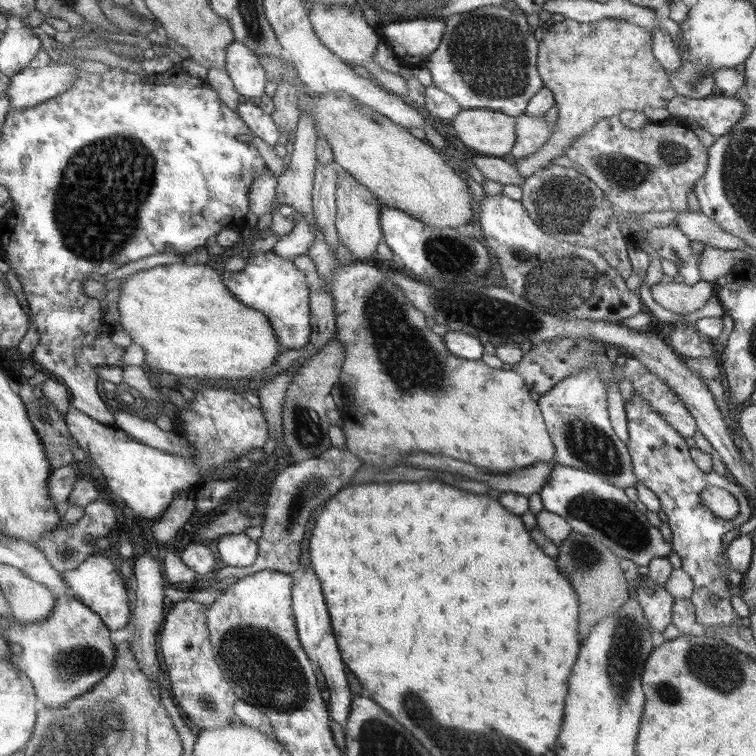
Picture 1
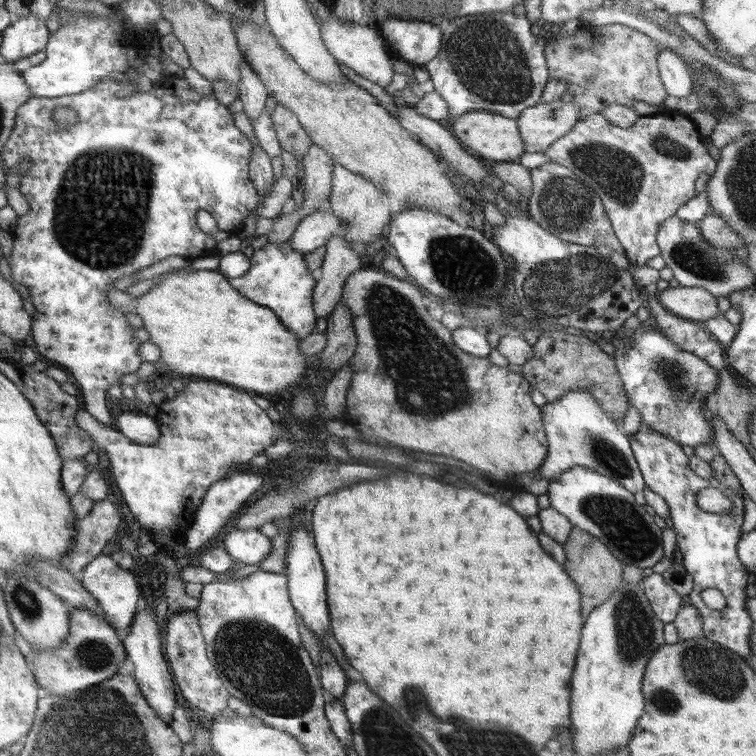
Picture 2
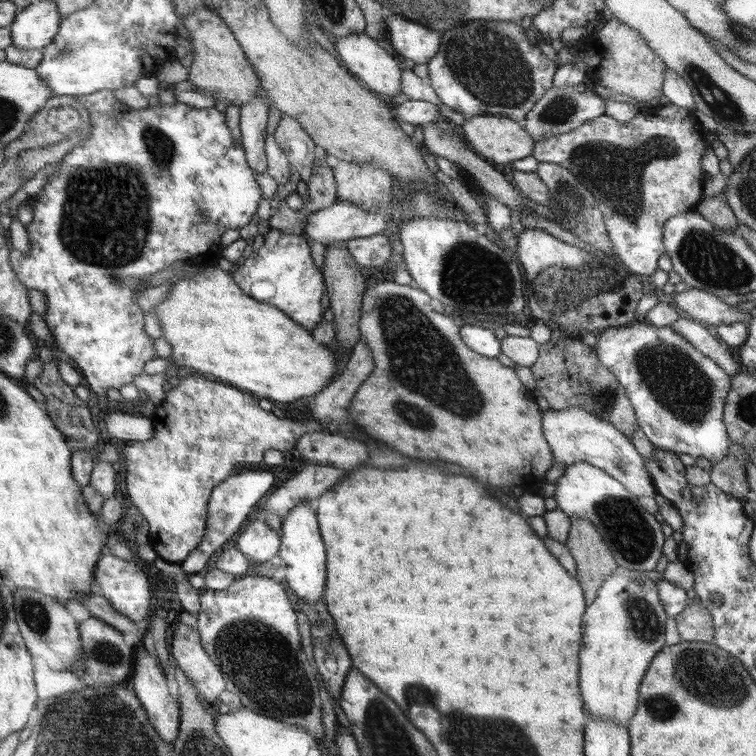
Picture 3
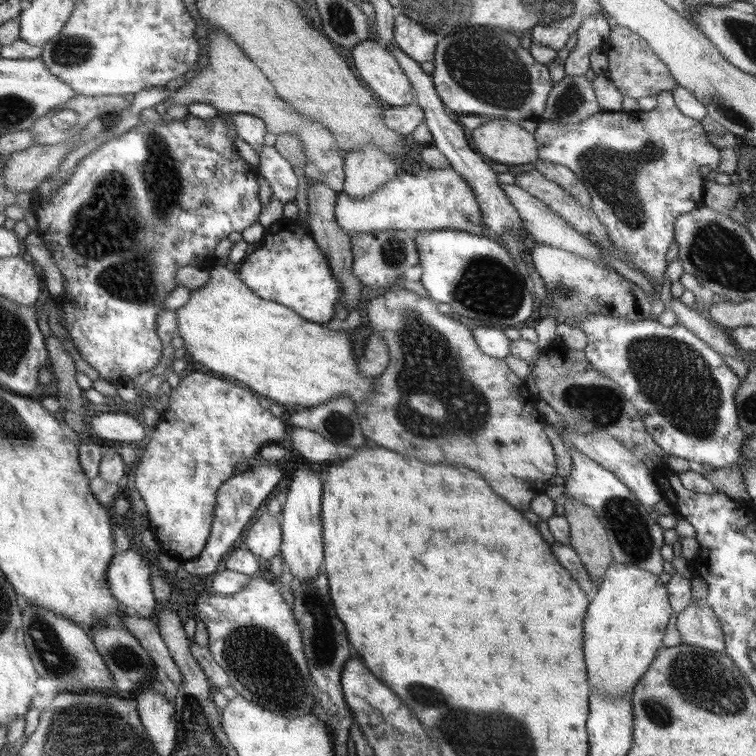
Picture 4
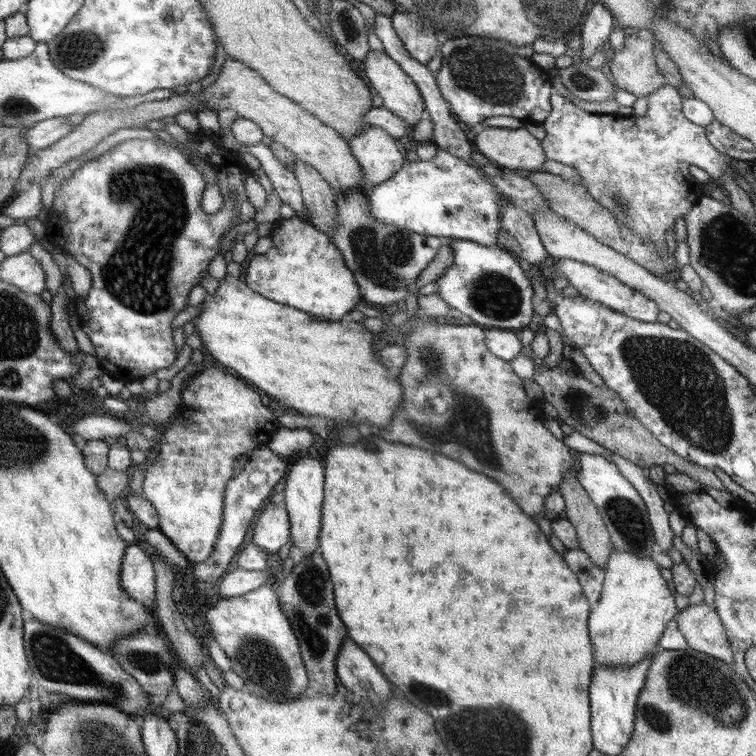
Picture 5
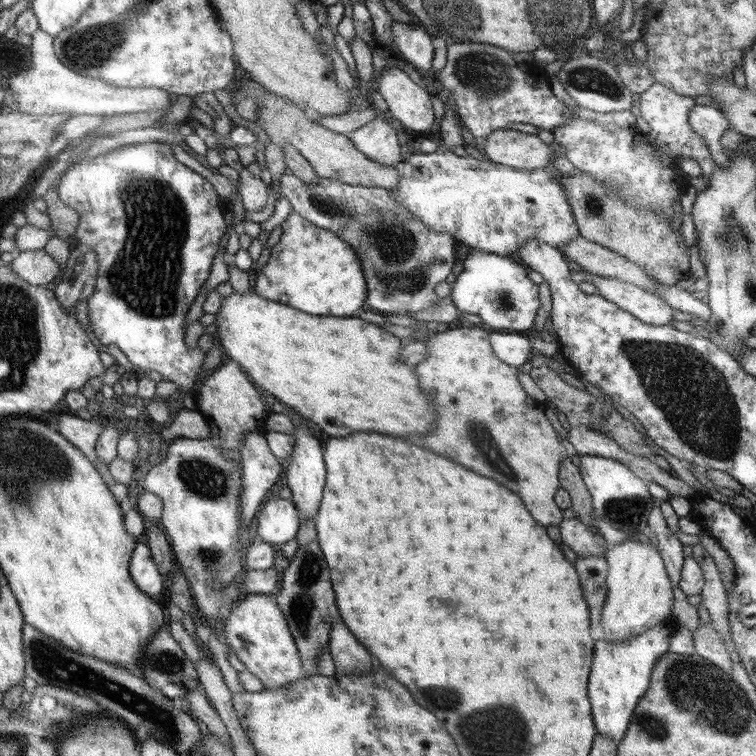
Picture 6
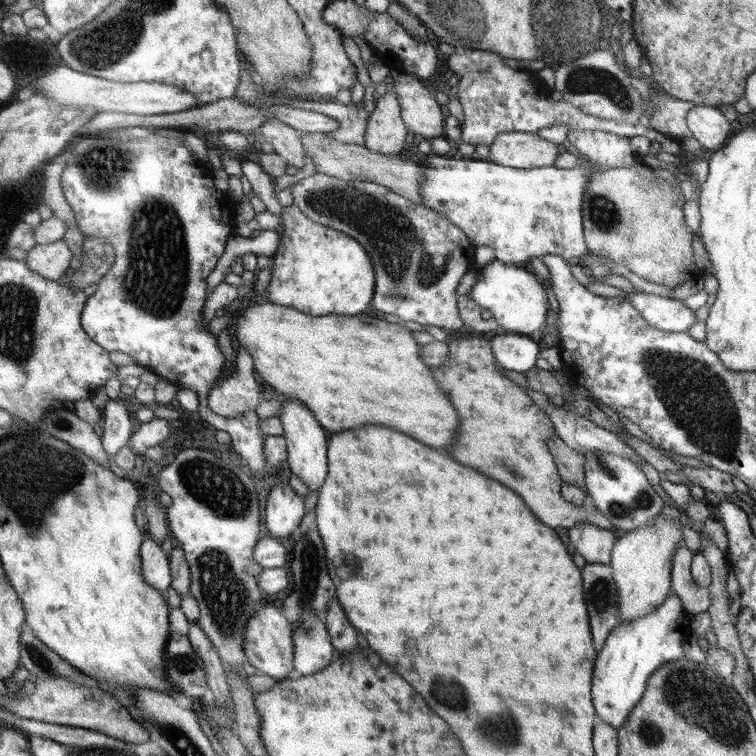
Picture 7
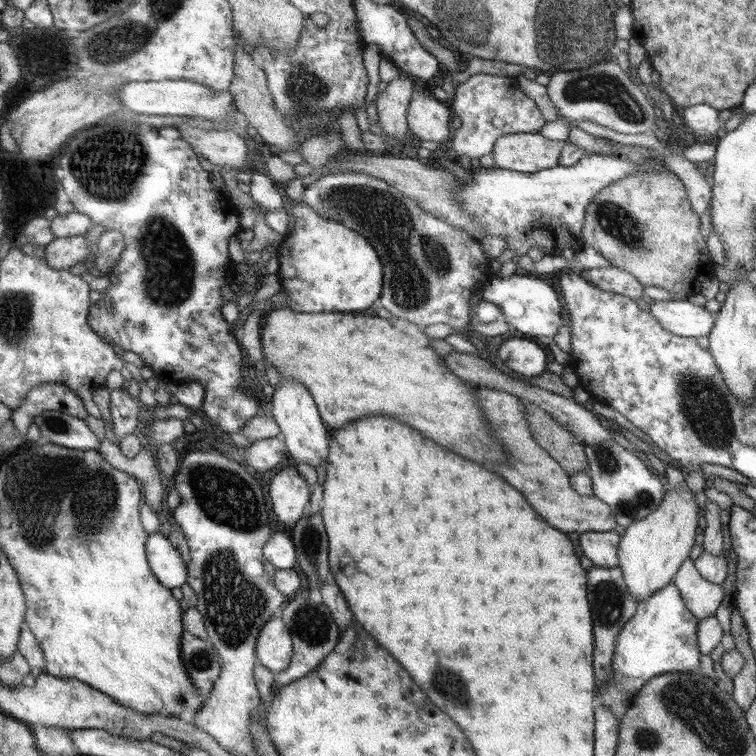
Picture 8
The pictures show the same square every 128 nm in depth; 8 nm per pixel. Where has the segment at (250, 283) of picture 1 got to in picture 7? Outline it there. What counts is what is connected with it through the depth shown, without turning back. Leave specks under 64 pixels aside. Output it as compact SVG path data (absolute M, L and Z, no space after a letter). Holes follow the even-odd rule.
M295 204L284 207L280 216L284 233L272 247L273 264L266 298L317 317L365 313L376 289L373 260L365 247L342 231L314 222Z

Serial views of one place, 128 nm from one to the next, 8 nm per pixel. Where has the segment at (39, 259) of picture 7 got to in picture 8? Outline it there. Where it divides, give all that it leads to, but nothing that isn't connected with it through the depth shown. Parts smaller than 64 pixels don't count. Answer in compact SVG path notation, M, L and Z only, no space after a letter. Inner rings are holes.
M86 235L55 238L45 246L44 260L54 270L70 269L74 265L86 262L89 252Z

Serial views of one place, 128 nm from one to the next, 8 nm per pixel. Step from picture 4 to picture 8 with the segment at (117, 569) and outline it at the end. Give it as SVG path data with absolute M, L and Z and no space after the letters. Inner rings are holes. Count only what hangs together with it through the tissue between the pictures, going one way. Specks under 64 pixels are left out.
M165 531L150 534L148 544L149 565L162 586L180 588L188 581L189 571L180 550L169 541Z

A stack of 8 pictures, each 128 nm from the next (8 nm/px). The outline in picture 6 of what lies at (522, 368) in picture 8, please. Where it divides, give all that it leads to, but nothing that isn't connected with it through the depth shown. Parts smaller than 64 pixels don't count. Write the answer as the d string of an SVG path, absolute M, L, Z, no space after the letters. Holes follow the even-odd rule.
M494 331L490 333L490 342L493 343L494 354L502 362L518 368L530 359L530 338L514 331Z

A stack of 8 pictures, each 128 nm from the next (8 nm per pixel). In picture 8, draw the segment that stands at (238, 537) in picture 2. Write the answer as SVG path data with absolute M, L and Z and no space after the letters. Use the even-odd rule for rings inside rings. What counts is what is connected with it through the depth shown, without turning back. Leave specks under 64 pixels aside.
M292 465L272 478L269 493L272 510L280 524L297 524L303 519L308 504L308 484Z

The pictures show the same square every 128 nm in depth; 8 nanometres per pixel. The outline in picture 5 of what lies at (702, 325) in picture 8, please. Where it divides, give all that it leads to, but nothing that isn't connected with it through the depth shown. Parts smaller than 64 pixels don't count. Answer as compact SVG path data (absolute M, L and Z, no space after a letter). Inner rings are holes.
M562 258L558 262L554 262L554 273L558 277L566 278L568 284L572 288L576 288L582 298L600 302L604 306L610 307L610 310L616 310L620 314L629 315L630 318L634 317L642 322L657 321L656 318L658 318L660 312L659 306L653 300L650 300L649 296L634 287L628 286L614 275L606 274L594 266L568 258Z

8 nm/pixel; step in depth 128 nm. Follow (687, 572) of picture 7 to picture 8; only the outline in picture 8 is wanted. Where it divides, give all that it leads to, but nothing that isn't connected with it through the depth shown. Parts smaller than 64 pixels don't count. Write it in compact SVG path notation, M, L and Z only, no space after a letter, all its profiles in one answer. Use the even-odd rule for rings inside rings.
M691 557L686 558L686 560L681 564L681 568L678 569L676 576L673 578L673 584L678 587L678 590L681 591L682 599L685 600L686 607L689 608L690 612L693 612L694 615L700 620L702 618L710 618L710 616L715 616L716 611L718 610L720 603L722 600L732 598L732 594L735 590L735 581L734 581L734 589L731 591L728 596L724 596L724 589L722 589L722 585L714 584L712 582L708 582L705 578L700 576L698 569L695 567L693 560Z

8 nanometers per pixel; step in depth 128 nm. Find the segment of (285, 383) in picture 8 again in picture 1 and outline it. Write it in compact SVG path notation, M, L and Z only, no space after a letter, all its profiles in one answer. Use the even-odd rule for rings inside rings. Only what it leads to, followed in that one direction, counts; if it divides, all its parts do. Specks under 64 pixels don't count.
M312 567L300 569L297 574L294 574L293 608L298 635L301 636L302 648L308 654L310 661L320 668L320 672L326 679L325 684L329 688L330 714L337 723L344 727L349 718L348 712L351 712L352 692L348 688L346 666L340 658L340 652L338 652L338 646L336 646L336 636L332 634L332 626L330 626L326 602L324 602L324 596L322 596L320 580L316 578L316 573Z

